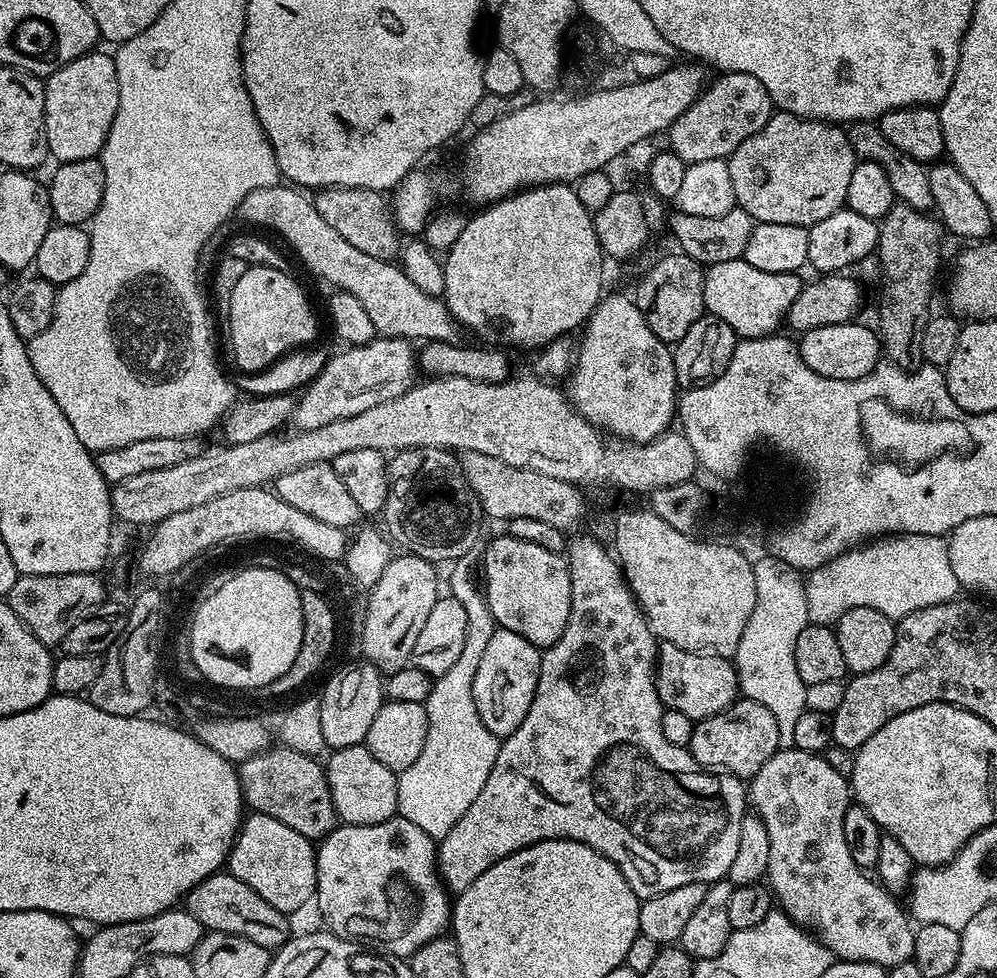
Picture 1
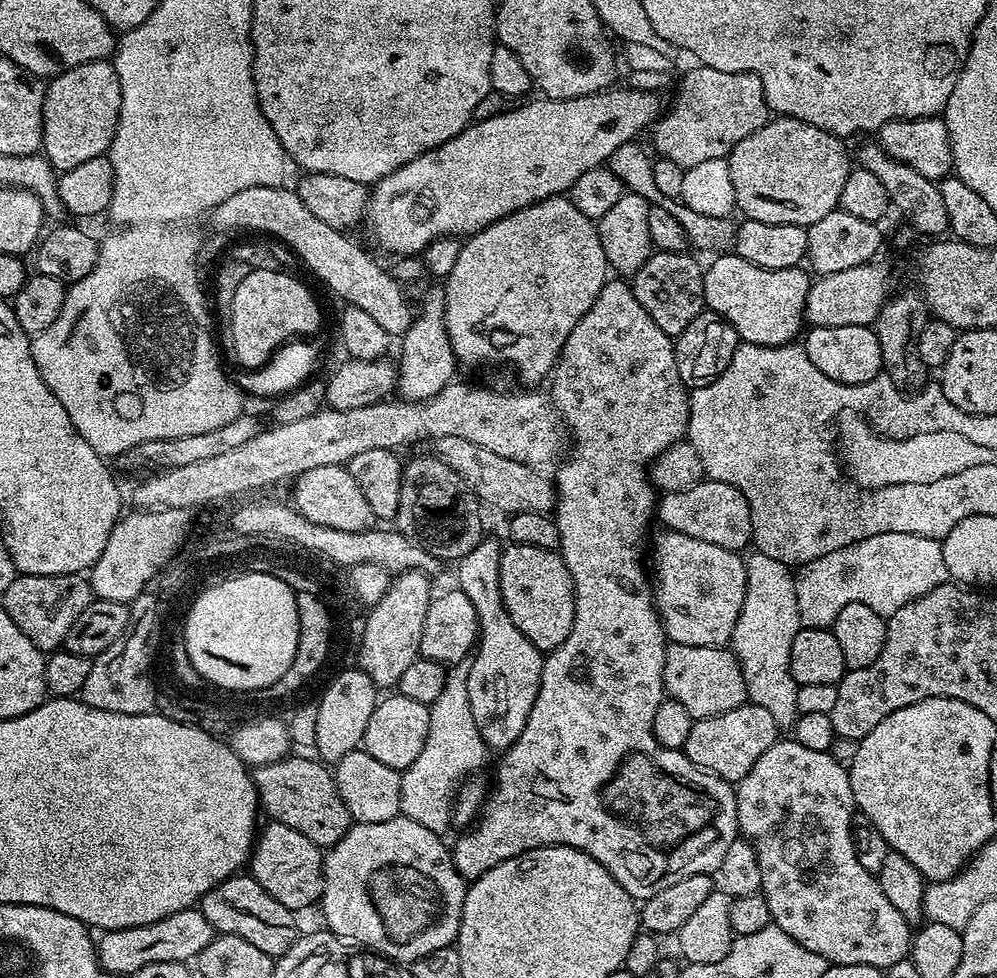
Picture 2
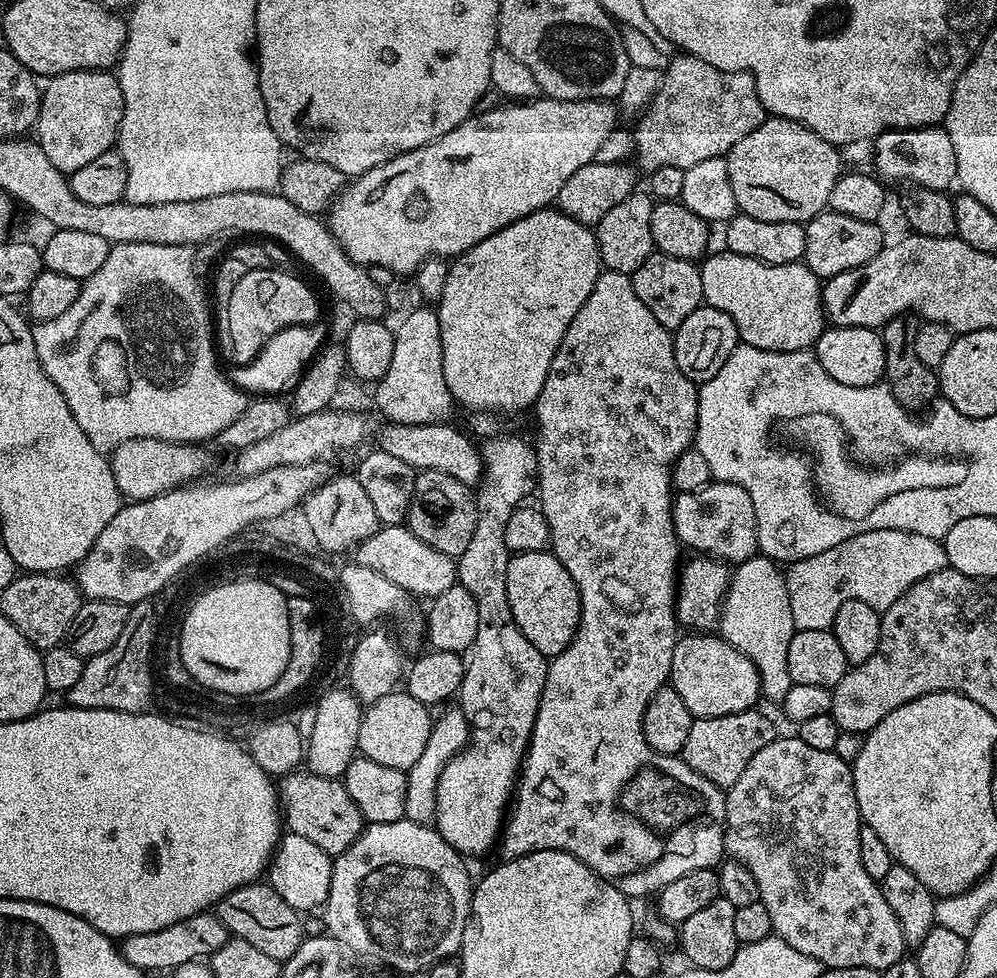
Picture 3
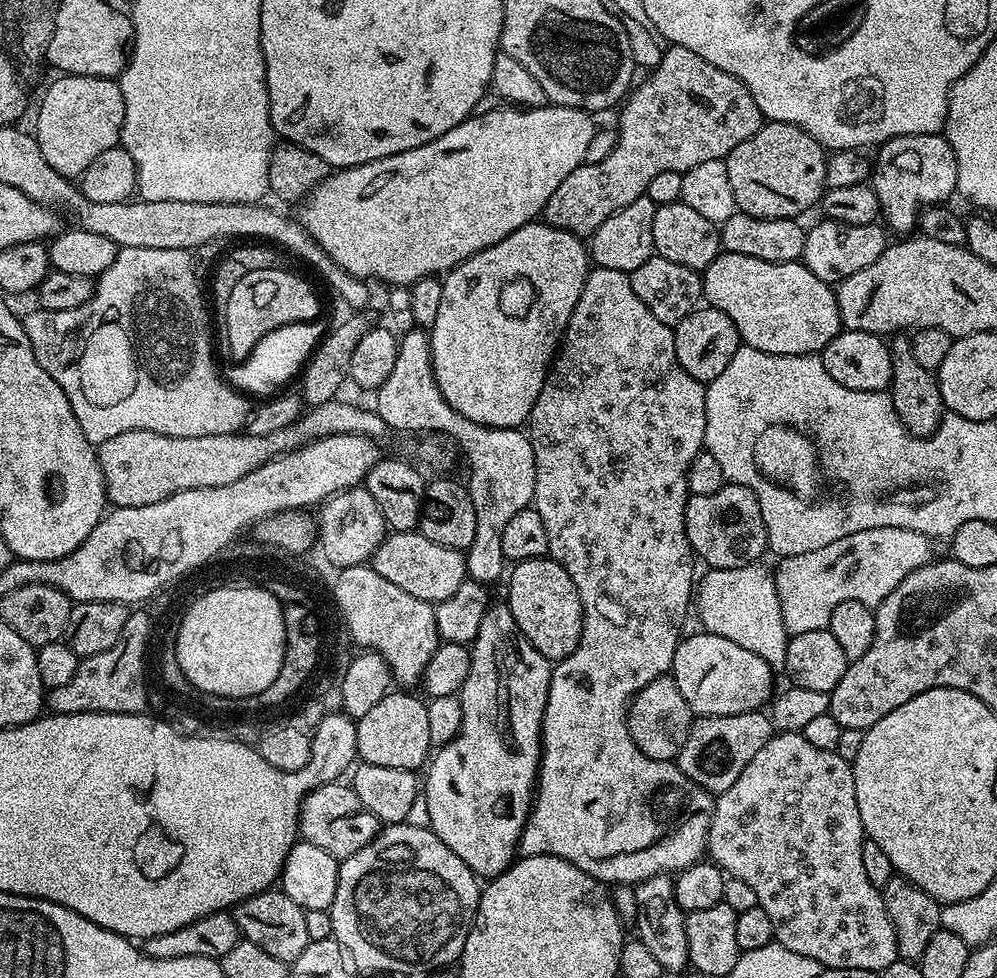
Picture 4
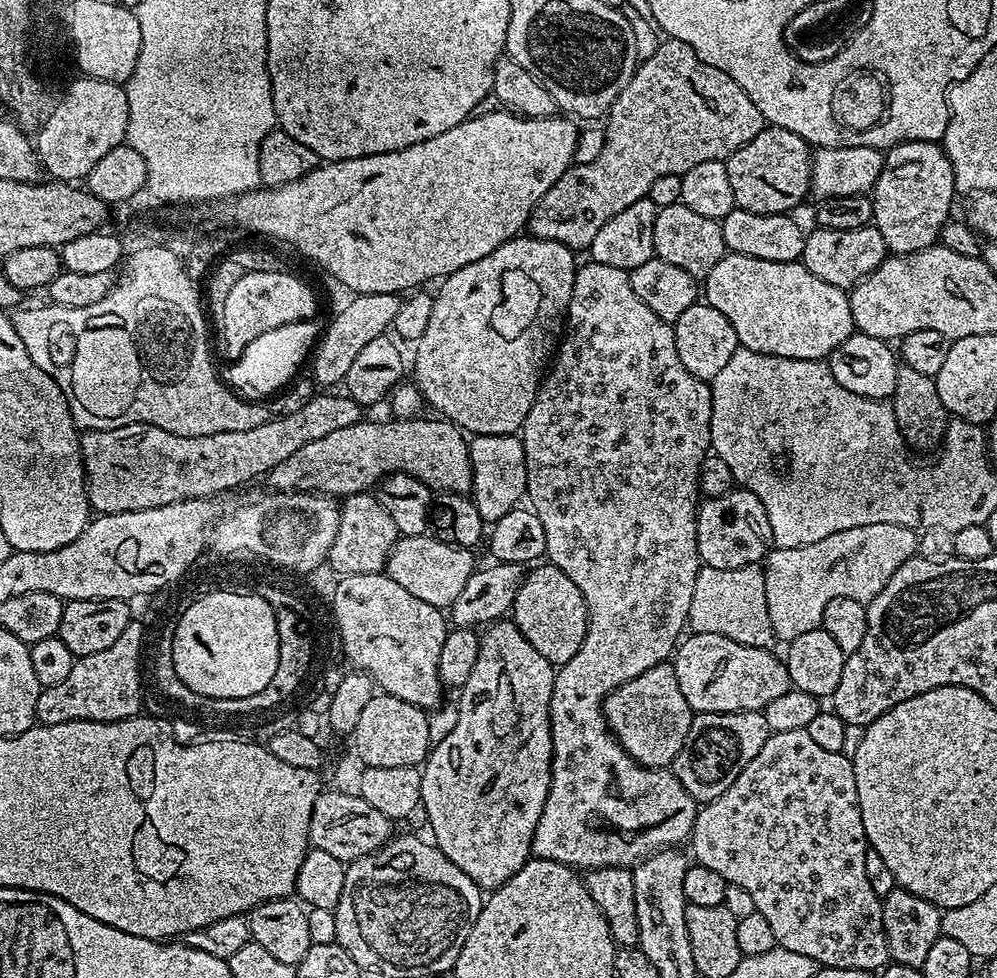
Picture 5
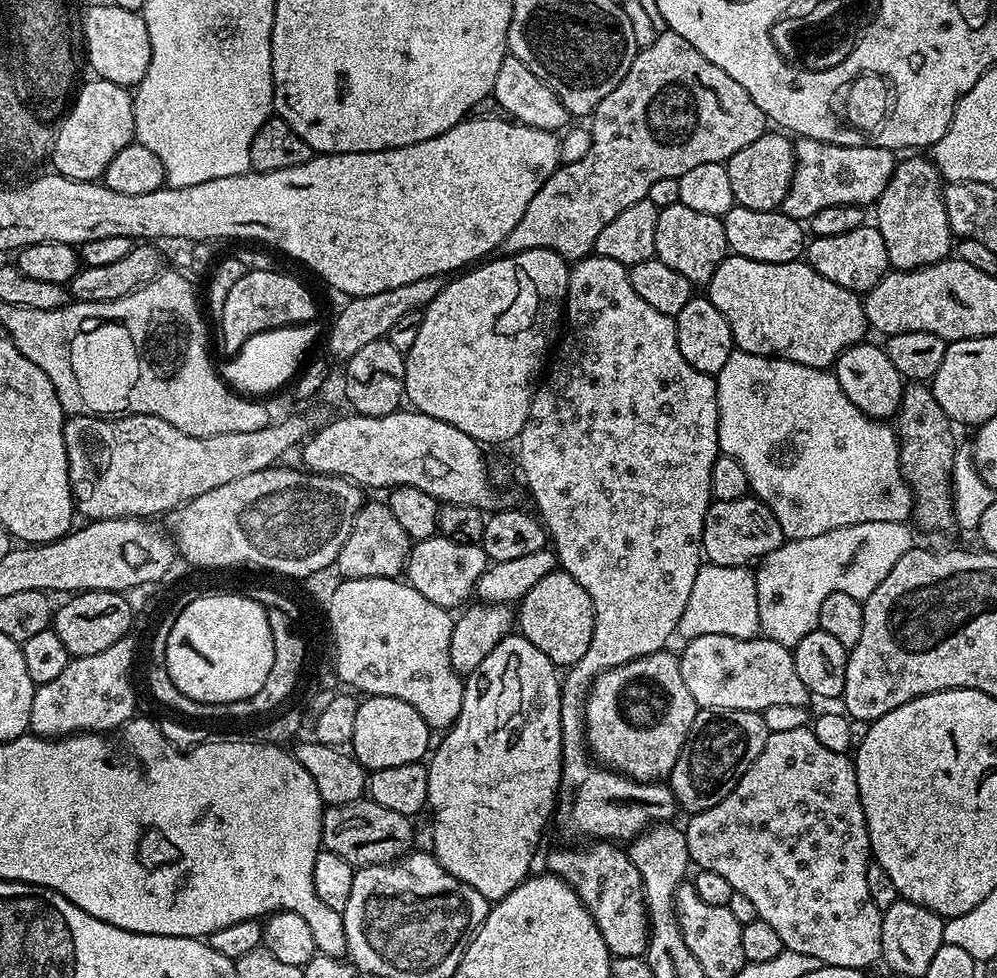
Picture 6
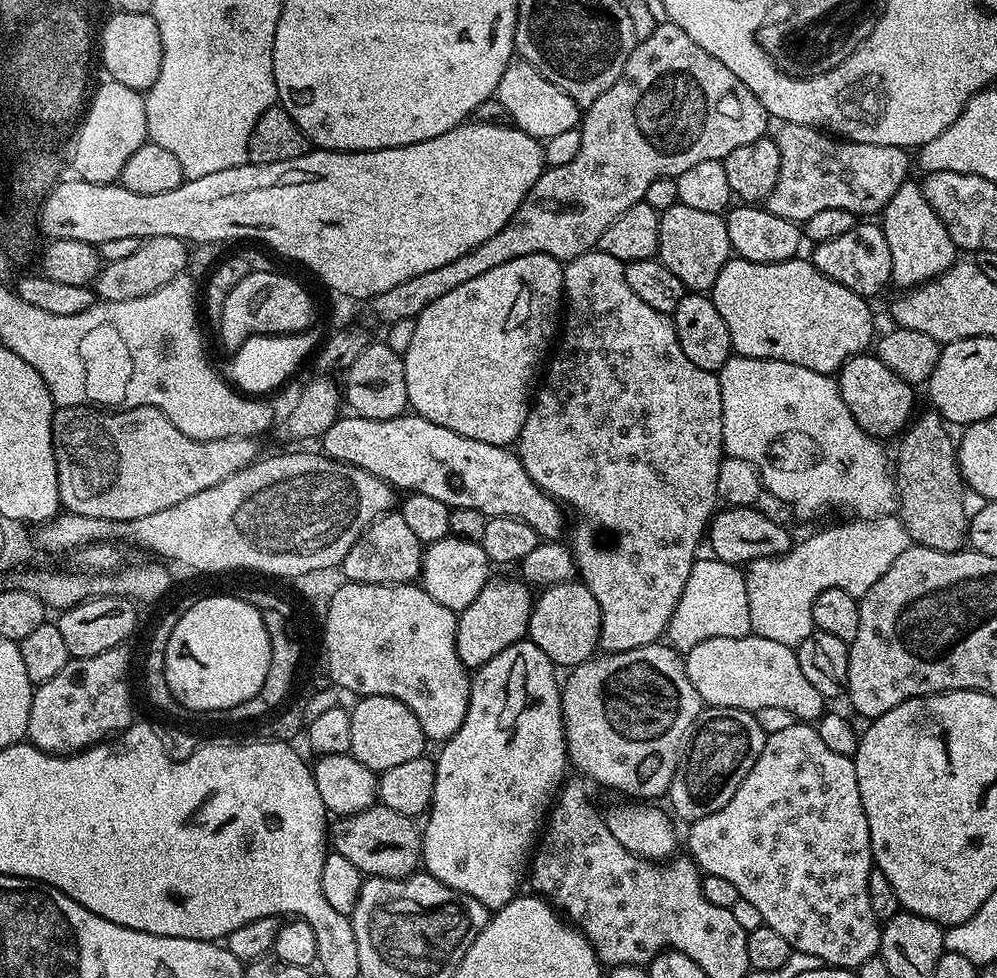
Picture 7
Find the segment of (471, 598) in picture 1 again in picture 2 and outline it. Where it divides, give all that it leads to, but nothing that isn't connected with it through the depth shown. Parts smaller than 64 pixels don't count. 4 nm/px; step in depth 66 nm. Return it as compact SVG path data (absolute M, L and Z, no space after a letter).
M459 660L448 668L446 686L428 709L430 730L426 730L426 746L422 746L422 754L418 754L418 758L414 758L414 762L410 762L410 766L403 769L400 778L402 815L437 834L444 834L452 824L452 806L460 785L476 774L483 766L484 759L490 755L490 749L474 722L474 714L470 711L469 678L468 660Z

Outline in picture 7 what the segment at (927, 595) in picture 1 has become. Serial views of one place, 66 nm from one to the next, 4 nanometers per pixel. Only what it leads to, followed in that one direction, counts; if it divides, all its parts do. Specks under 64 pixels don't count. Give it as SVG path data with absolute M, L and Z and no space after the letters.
M899 515L845 520L848 520L845 524L832 524L806 537L801 544L793 543L783 556L748 561L744 568L746 602L750 602L750 622L755 635L795 649L814 631L814 598L822 590L844 588L851 596L865 596L870 586L890 570L894 558L899 558L902 550L910 546L908 531Z

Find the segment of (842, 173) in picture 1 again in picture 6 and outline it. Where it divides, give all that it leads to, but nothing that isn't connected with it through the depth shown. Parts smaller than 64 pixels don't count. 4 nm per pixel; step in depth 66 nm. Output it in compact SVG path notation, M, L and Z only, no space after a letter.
M765 130L758 138L754 138L754 142L750 142L750 146L742 146L742 150L738 150L738 154L726 162L736 204L750 210L777 211L790 190L795 165L796 149L793 141L783 131Z

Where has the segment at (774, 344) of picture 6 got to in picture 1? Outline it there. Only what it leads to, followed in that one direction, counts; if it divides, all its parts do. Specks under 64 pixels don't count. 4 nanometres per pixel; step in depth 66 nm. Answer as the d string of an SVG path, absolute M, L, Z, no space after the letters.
M742 258L709 264L704 273L704 307L707 315L726 322L726 326L736 331L737 337L753 340L770 336L779 329L776 328L779 324L785 323L794 298L798 298L802 287L800 278L795 272L770 274L757 270Z

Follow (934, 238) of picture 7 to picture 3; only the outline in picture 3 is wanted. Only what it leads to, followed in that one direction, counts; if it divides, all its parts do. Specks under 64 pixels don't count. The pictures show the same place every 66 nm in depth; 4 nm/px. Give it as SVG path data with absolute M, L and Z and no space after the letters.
M943 126L930 128L889 128L874 141L876 168L874 172L881 181L897 180L903 186L933 188L939 192L951 189L956 180L954 142Z

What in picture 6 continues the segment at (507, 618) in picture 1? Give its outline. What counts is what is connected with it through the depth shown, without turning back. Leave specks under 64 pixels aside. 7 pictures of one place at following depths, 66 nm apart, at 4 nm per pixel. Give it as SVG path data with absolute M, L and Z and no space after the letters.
M553 570L550 574L546 574L546 578L542 578L542 582L530 586L528 593L518 602L518 632L519 635L525 636L530 642L534 642L534 646L538 646L538 650L542 650L542 654L546 654L546 658L550 658L552 664L567 670L571 668L574 662L578 662L578 658L582 658L582 654L586 654L586 650L590 650L590 638L594 638L594 602L590 602L590 594L586 594L586 590L582 590L582 586L578 586L578 582L574 582L574 578L570 578L568 572Z

